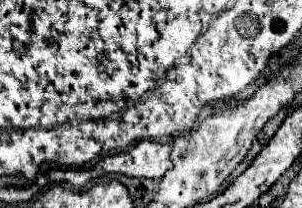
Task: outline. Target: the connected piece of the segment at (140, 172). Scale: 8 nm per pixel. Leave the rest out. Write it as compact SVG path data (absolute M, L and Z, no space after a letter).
M142 140L126 153L108 155L100 161L102 173L120 173L130 177L160 179L170 165L170 145Z

